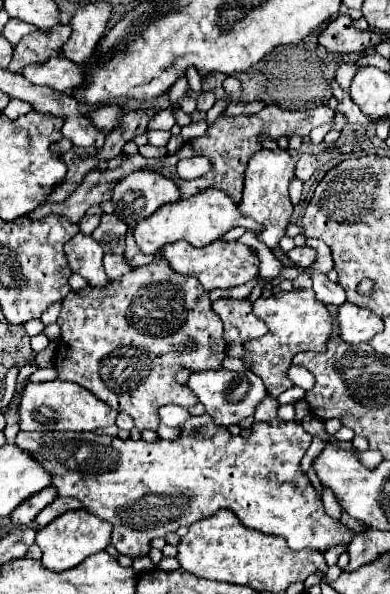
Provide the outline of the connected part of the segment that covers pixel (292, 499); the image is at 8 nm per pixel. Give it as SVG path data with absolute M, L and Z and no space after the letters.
M206 413L200 415L200 417L190 417L186 423L182 423L180 427L180 437L176 441L164 441L164 439L158 439L158 441L152 441L152 443L146 443L144 439L140 441L132 441L130 437L128 439L120 439L120 437L100 437L100 435L94 435L94 433L26 433L26 431L20 431L18 437L16 437L16 443L32 453L38 461L44 461L44 467L46 469L52 469L52 473L56 473L56 481L52 481L52 487L58 489L58 493L62 497L74 497L74 499L80 499L86 509L90 513L94 513L96 517L112 523L114 531L112 531L112 545L122 553L122 555L128 555L130 559L138 559L138 557L144 557L150 553L150 541L156 539L156 537L166 537L166 533L172 533L176 531L178 527L190 527L192 523L204 519L204 517L210 517L214 511L218 509L232 509L232 513L250 529L258 529L258 531L264 531L264 533L270 533L270 535L280 535L288 541L288 547L294 549L294 551L300 551L300 549L316 549L316 551L326 551L326 549L332 549L332 547L338 547L338 545L348 545L358 533L356 531L350 531L348 527L344 527L340 523L340 519L332 519L330 515L326 515L324 511L324 505L322 505L322 499L320 495L316 493L316 489L312 487L310 479L306 477L306 473L300 469L300 461L304 457L304 453L308 451L310 443L312 443L312 435L304 431L304 427L300 423L294 423L294 421L280 421L280 419L272 419L272 421L266 421L266 423L254 423L252 429L250 429L250 435L248 437L242 437L242 435L230 435L230 431L224 427L224 425L216 425L212 421L212 417L208 417Z

